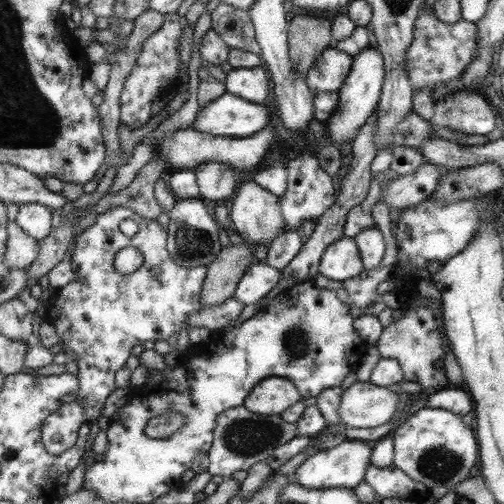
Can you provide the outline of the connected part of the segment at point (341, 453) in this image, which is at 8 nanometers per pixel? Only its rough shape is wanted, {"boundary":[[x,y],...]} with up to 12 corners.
{"boundary":[[346,439],[291,476],[303,489],[353,489],[365,480],[371,444]]}

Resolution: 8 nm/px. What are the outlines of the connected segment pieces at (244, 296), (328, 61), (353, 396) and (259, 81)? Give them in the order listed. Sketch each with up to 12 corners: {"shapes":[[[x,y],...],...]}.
{"shapes":[[[254,261],[234,290],[242,306],[271,290],[280,271]],[[327,48],[304,76],[307,88],[337,92],[351,56]],[[355,381],[341,395],[339,420],[375,428],[395,414],[397,393]],[[261,67],[230,69],[224,89],[262,103],[271,82]]]}

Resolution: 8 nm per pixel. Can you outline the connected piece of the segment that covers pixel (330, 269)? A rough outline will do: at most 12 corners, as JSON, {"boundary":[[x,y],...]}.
{"boundary":[[341,236],[325,247],[318,273],[346,281],[363,270],[358,245]]}

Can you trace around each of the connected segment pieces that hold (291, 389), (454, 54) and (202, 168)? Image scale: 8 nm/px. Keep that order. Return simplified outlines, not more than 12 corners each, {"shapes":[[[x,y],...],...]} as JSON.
{"shapes":[[[269,377],[243,406],[279,415],[301,398],[288,379]],[[422,4],[405,54],[412,90],[460,78],[477,57],[475,23]],[[220,162],[194,168],[201,199],[221,203],[235,192],[233,169]]]}

